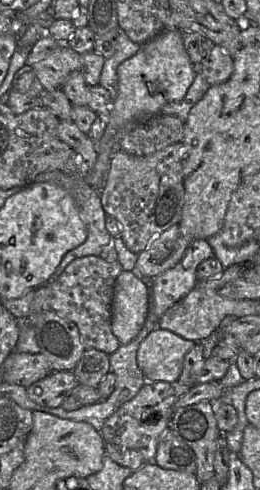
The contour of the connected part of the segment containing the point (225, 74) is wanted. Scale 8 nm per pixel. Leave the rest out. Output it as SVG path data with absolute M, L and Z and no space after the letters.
M215 45L204 60L196 66L197 73L200 73L210 86L213 86L231 77L234 59L222 47Z

